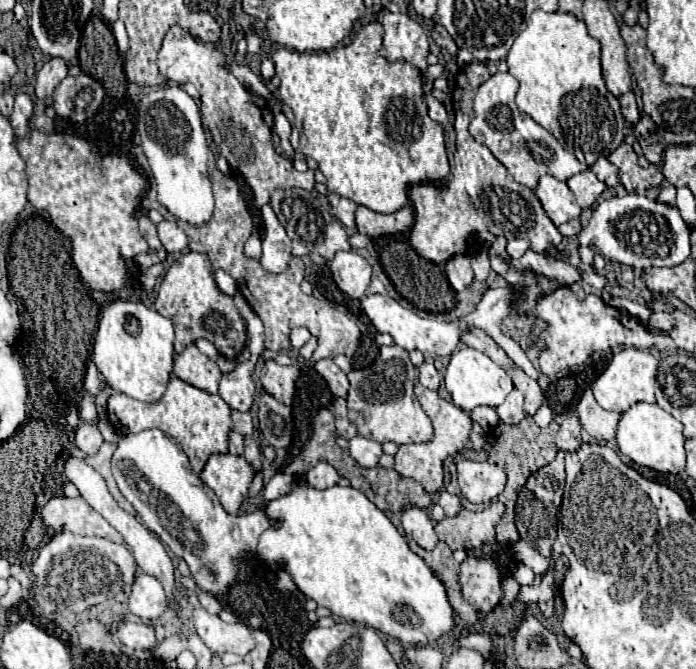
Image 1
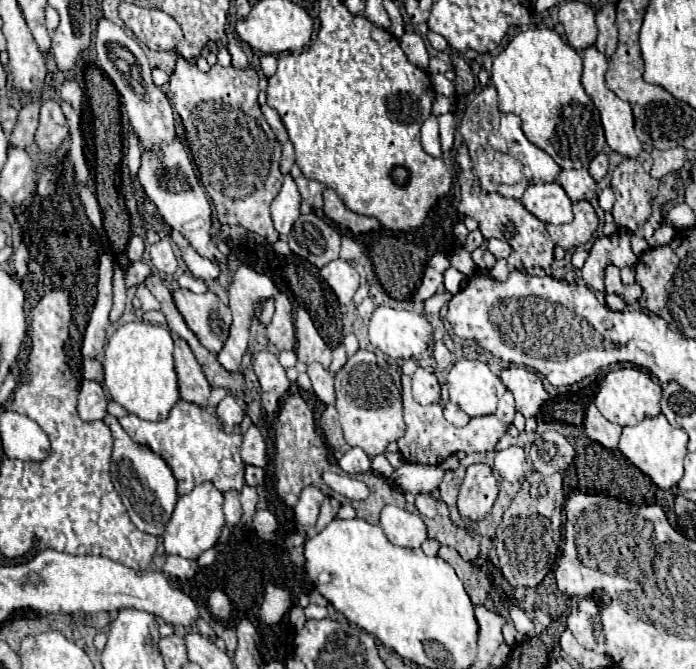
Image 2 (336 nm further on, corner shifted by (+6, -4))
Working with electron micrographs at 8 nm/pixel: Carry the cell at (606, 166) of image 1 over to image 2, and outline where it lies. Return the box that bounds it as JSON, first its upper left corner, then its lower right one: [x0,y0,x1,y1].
[590,153,608,181]

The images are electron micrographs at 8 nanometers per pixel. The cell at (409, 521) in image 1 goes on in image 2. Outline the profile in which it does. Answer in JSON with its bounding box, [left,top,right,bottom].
[380,505,428,547]

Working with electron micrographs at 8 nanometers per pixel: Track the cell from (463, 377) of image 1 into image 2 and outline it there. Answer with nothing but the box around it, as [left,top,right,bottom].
[446,359,507,417]

